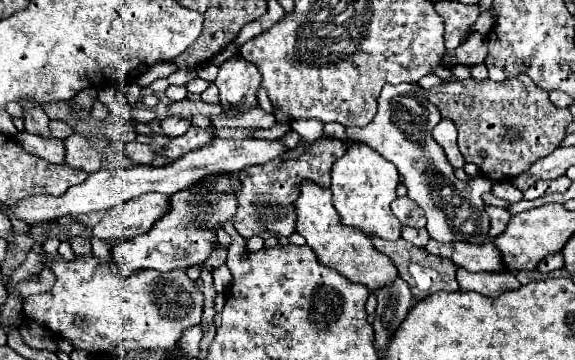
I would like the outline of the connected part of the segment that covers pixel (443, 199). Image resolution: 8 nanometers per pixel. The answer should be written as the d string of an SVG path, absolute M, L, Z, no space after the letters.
M385 84L377 98L377 114L365 128L347 128L349 140L363 140L371 144L383 158L393 162L399 170L401 182L407 186L407 196L415 200L427 218L427 232L437 242L489 242L489 220L481 194L489 192L489 178L477 176L477 180L457 180L453 166L449 164L445 150L435 142L433 128L441 120L435 104L429 102L427 90L419 84Z

